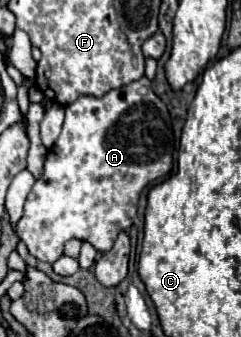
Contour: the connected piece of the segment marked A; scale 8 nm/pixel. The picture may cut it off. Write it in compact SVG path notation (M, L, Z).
M144 76L118 90L110 90L102 98L82 96L66 106L66 120L62 134L50 148L44 174L34 184L24 204L24 216L18 222L18 236L26 242L32 256L54 264L64 250L66 240L88 240L96 250L112 248L116 236L132 226L142 188L172 170L174 134L166 104L154 94L152 82Z

